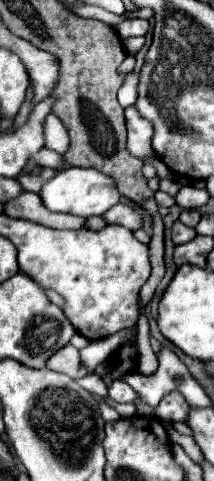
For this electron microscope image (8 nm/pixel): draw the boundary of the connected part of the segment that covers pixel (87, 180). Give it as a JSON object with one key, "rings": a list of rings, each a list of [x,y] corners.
{"rings":[[[68,168],[58,172],[52,180],[44,184],[40,198],[46,204],[46,208],[52,212],[90,218],[90,216],[102,216],[112,206],[116,206],[120,202],[120,192],[116,188],[116,182],[104,172],[98,172],[94,168]]]}

